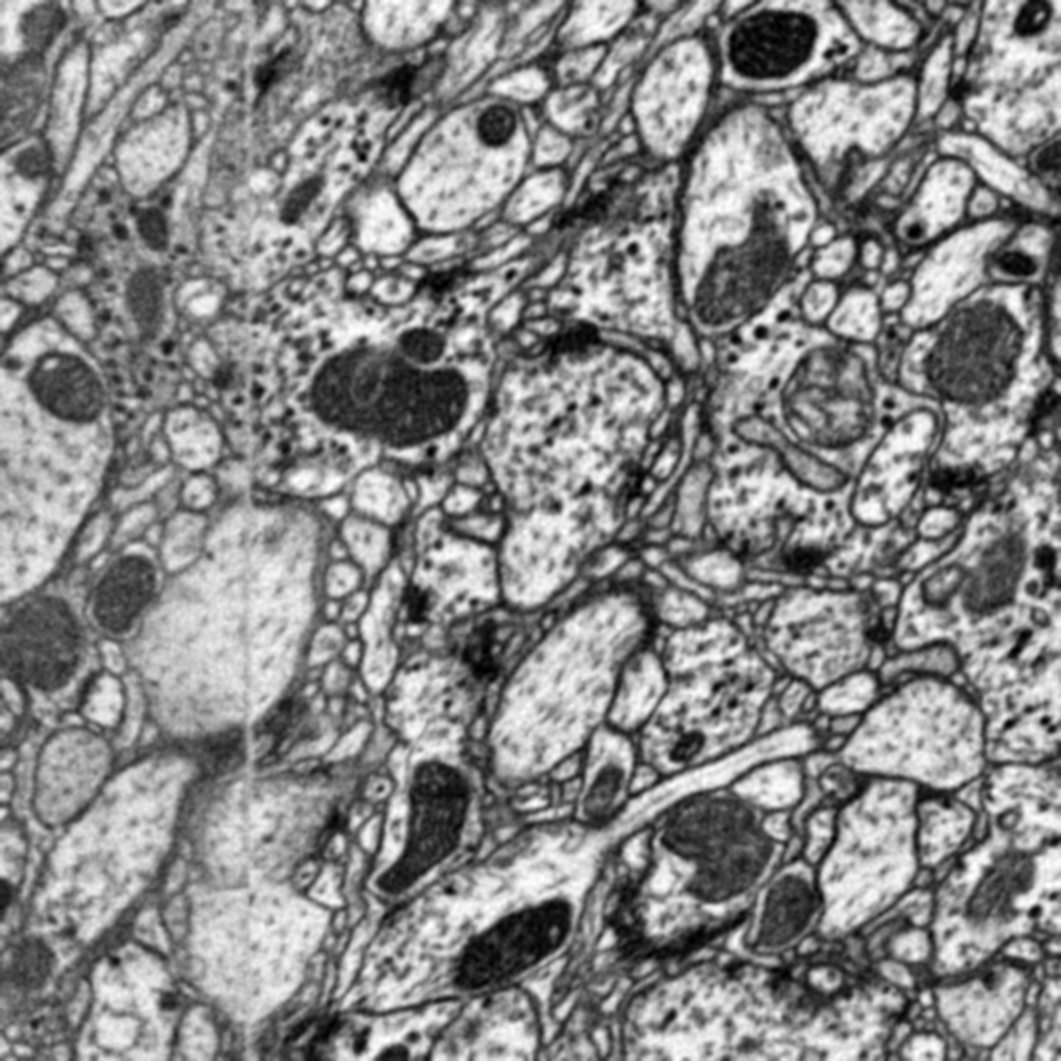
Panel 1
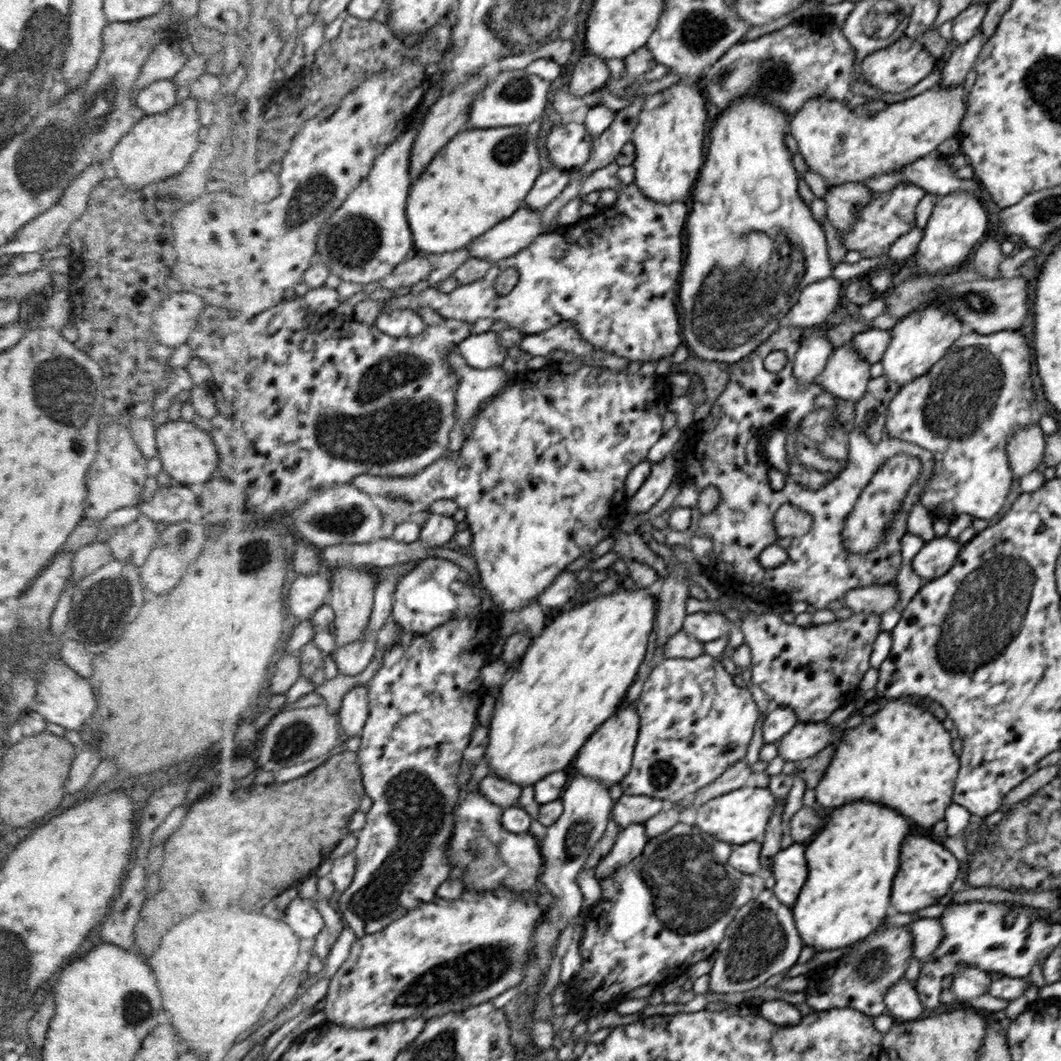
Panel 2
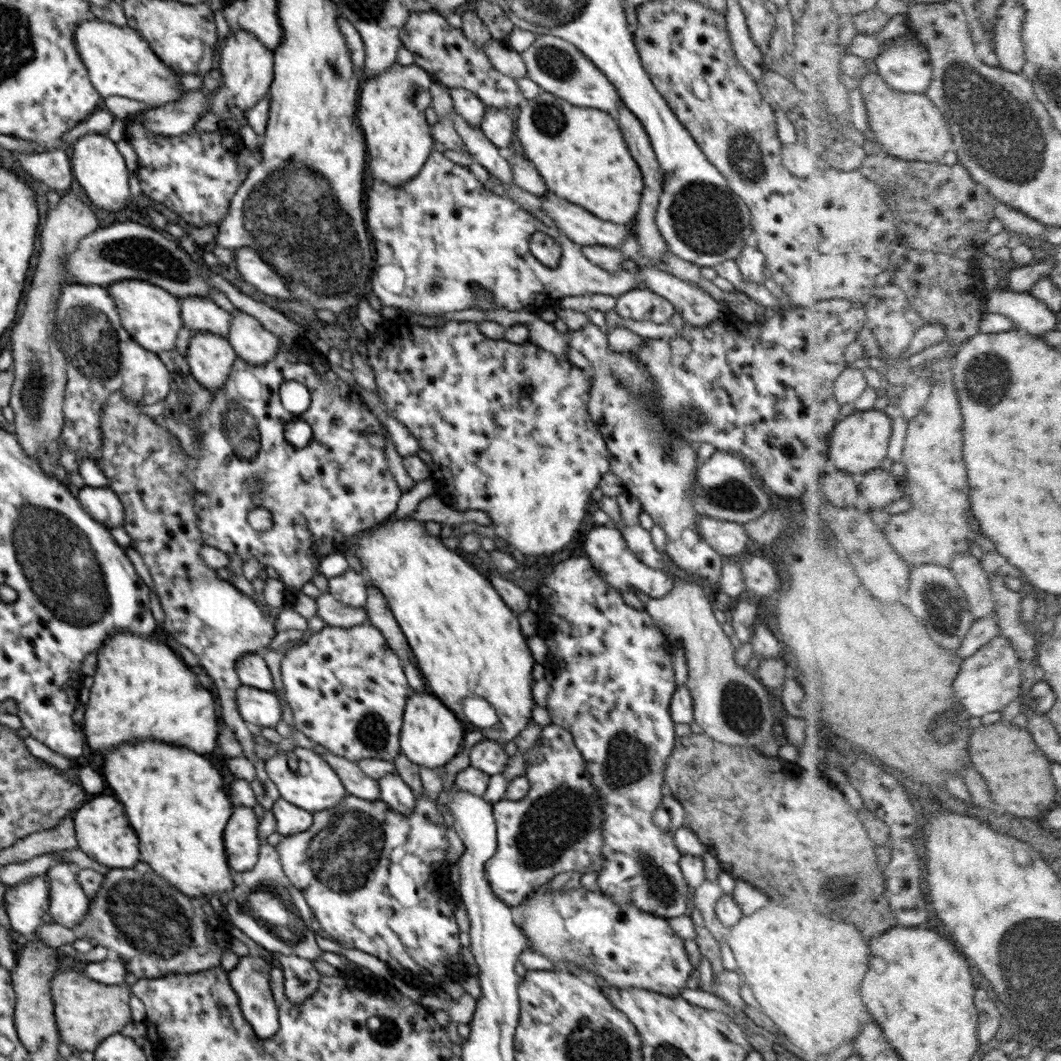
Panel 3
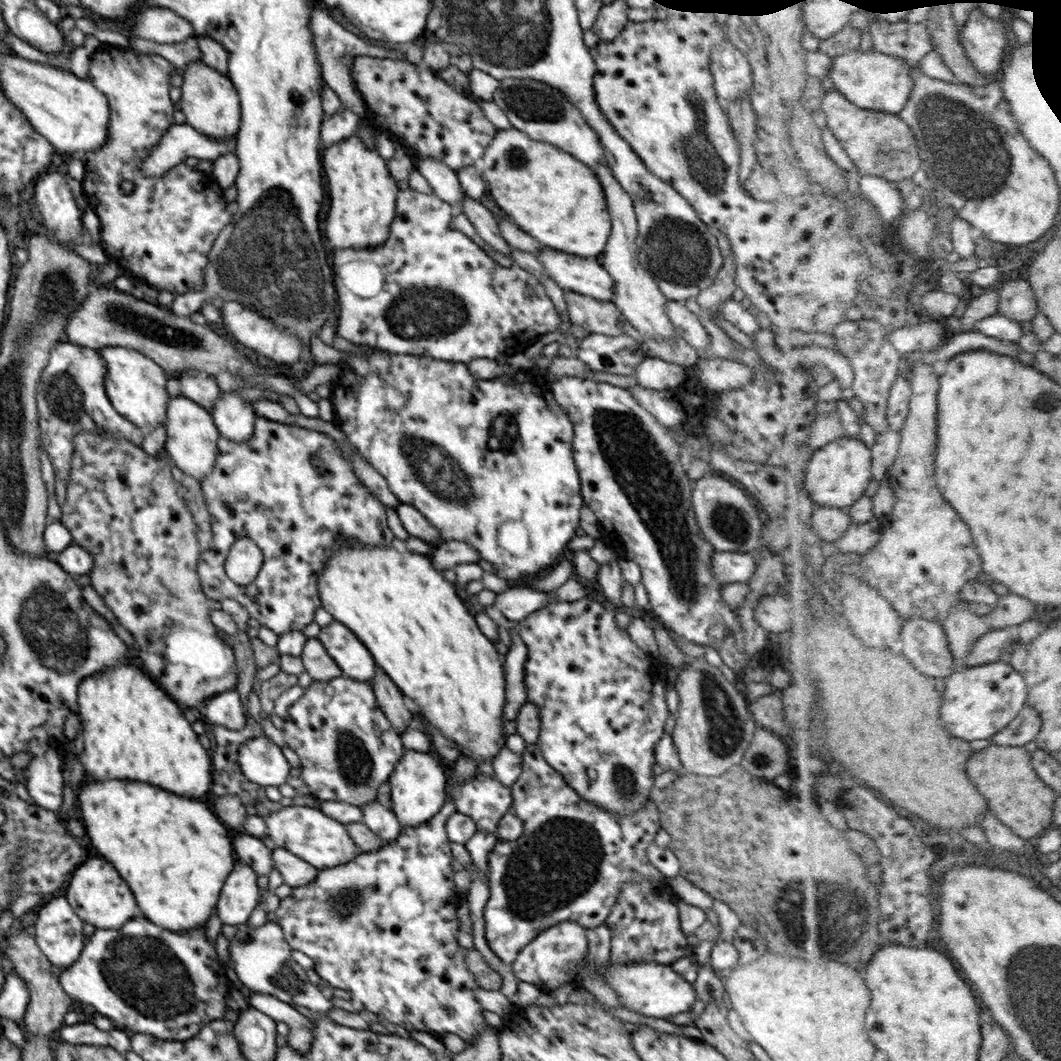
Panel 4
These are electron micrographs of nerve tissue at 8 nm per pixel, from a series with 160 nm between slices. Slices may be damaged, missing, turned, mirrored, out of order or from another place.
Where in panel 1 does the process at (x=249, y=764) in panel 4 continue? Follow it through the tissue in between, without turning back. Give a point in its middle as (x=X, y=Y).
(x=854, y=694)

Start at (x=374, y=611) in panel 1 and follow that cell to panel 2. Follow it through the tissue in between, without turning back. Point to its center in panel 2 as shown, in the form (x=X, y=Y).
(x=352, y=711)

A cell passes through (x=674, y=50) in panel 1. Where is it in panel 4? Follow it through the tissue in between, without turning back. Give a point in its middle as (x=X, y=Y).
(x=363, y=196)

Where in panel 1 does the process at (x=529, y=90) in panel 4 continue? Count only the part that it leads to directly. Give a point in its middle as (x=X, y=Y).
(x=527, y=85)

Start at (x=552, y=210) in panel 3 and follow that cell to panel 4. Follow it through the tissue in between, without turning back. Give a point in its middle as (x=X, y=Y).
(x=585, y=276)

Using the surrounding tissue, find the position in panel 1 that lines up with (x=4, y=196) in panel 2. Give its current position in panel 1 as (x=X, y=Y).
(x=4, y=191)

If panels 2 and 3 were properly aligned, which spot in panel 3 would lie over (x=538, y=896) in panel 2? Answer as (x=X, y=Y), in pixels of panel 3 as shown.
(x=494, y=868)

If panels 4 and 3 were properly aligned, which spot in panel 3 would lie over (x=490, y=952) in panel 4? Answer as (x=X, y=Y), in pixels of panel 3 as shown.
(x=490, y=908)

